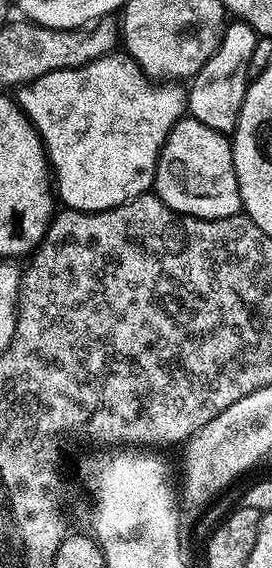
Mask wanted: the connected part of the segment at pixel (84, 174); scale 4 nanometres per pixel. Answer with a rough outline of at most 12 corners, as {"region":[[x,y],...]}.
{"region":[[116,50],[18,85],[57,196],[154,185],[185,96]]}

